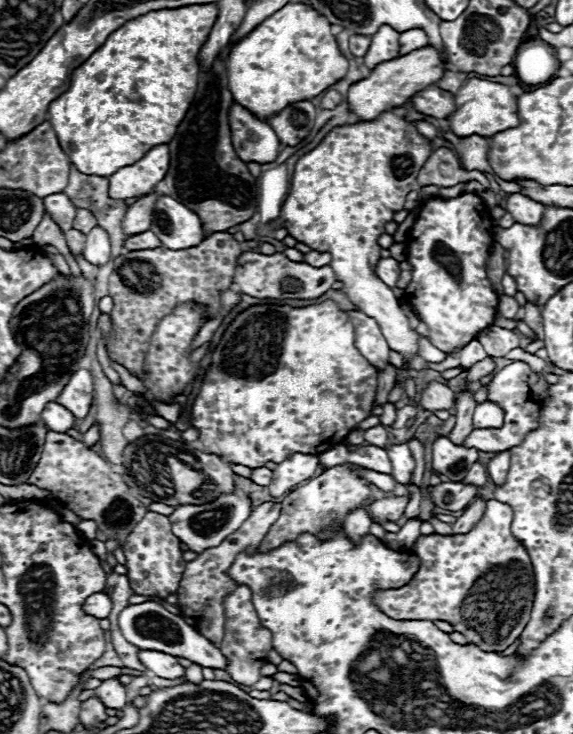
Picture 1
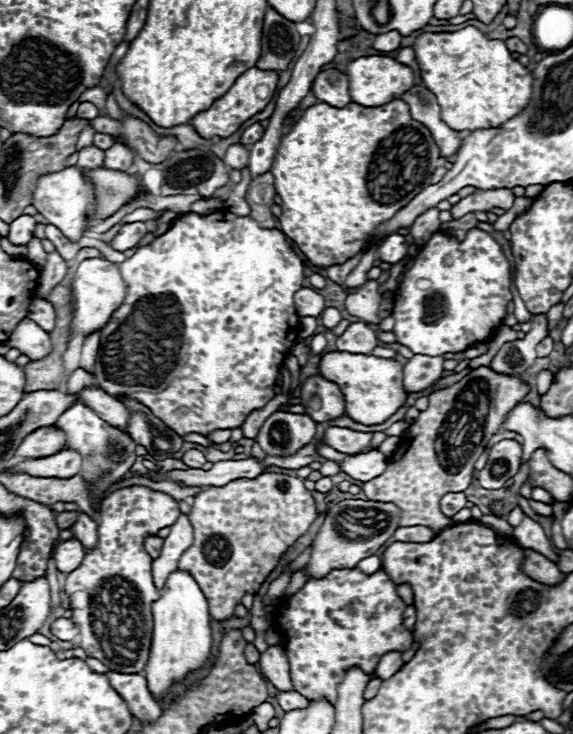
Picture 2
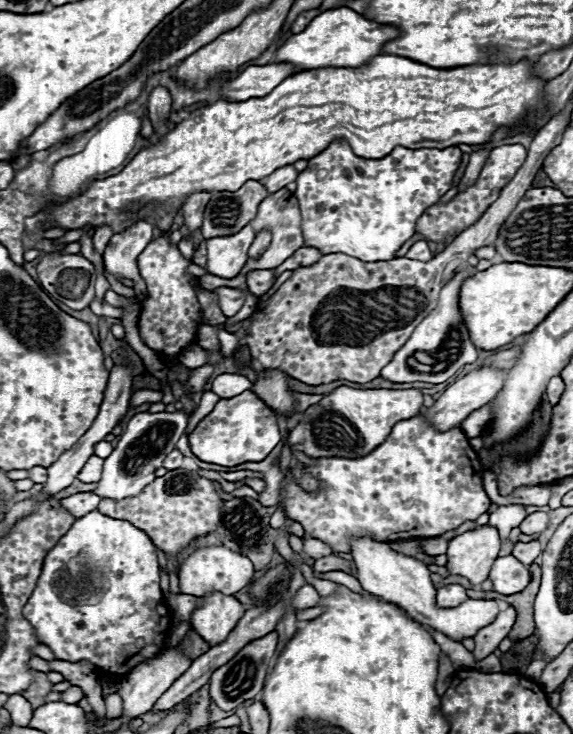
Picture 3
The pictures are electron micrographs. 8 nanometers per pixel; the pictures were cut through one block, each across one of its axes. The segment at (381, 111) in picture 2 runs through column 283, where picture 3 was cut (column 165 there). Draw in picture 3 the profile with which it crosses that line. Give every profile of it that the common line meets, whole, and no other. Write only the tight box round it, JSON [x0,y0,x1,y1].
[48,54,546,234]

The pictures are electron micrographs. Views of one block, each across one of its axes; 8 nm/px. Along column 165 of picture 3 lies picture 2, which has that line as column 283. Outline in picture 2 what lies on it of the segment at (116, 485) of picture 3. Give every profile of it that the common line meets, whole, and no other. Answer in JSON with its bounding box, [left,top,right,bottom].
[256,412,316,456]

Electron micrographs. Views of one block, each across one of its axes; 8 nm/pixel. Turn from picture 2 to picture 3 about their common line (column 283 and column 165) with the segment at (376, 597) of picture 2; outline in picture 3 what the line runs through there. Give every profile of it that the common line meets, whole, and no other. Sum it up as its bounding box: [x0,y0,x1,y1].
[24,510,170,676]

